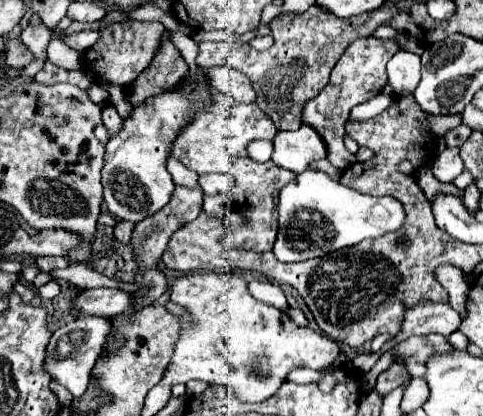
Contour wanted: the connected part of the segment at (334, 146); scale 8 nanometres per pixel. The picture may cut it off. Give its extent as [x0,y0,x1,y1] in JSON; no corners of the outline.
[302,37,400,171]

